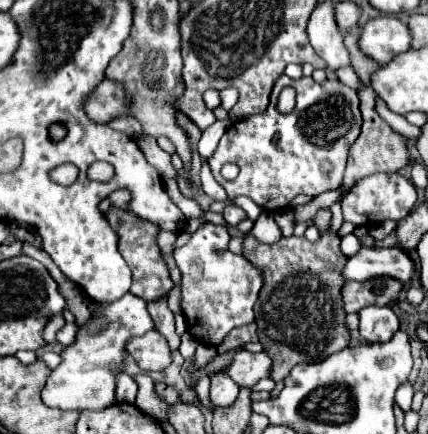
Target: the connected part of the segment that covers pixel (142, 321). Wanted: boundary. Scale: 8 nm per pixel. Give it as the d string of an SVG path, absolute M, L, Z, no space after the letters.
M124 294L116 302L98 304L100 310L90 316L84 326L78 326L76 340L60 352L62 362L52 370L42 388L42 400L50 408L60 410L86 410L108 408L116 404L116 376L126 370L126 344L134 336L142 336L154 328L146 310L146 302L134 294Z

